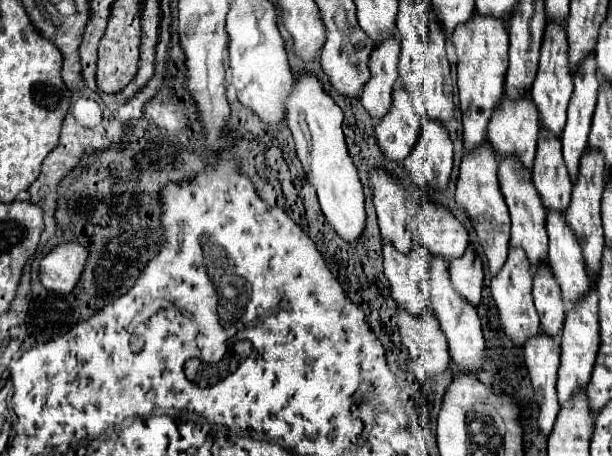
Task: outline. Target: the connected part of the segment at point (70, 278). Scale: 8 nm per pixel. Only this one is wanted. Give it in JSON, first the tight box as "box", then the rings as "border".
{"box":[40,244,88,294],"border":[[[80,244],[56,246],[40,264],[40,282],[44,288],[68,294],[78,284],[88,260],[88,250]]]}

